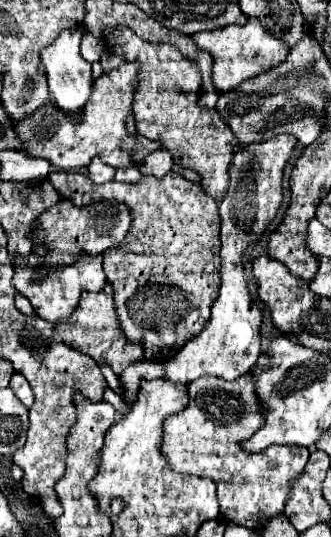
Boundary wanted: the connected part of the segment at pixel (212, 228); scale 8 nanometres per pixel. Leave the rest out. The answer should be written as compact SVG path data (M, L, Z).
M52 171L46 179L50 179L60 197L68 197L80 207L106 197L124 201L130 207L132 225L122 247L108 249L104 253L104 271L108 275L108 281L114 285L118 319L122 323L124 335L130 341L140 341L144 349L156 357L160 347L176 347L186 343L186 339L192 339L192 335L186 333L192 329L192 323L208 323L210 307L220 287L220 217L216 199L206 195L200 185L188 183L176 171L170 171L162 179L144 177L138 183L110 181L106 185L94 185L88 175L76 171Z

